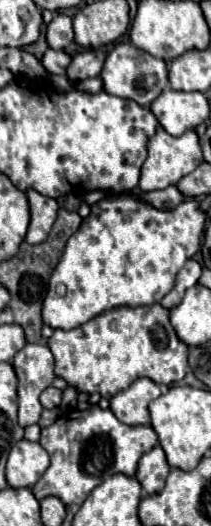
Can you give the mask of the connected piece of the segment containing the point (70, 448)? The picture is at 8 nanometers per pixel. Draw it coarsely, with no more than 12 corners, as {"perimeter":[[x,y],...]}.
{"perimeter":[[93,405],[41,431],[51,465],[33,487],[81,505],[107,477],[135,475],[157,445]]}

